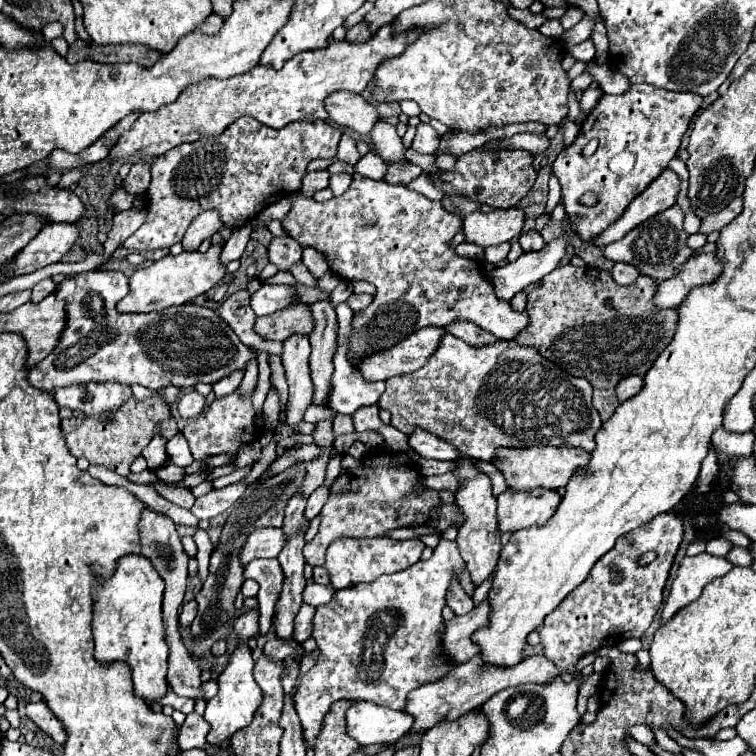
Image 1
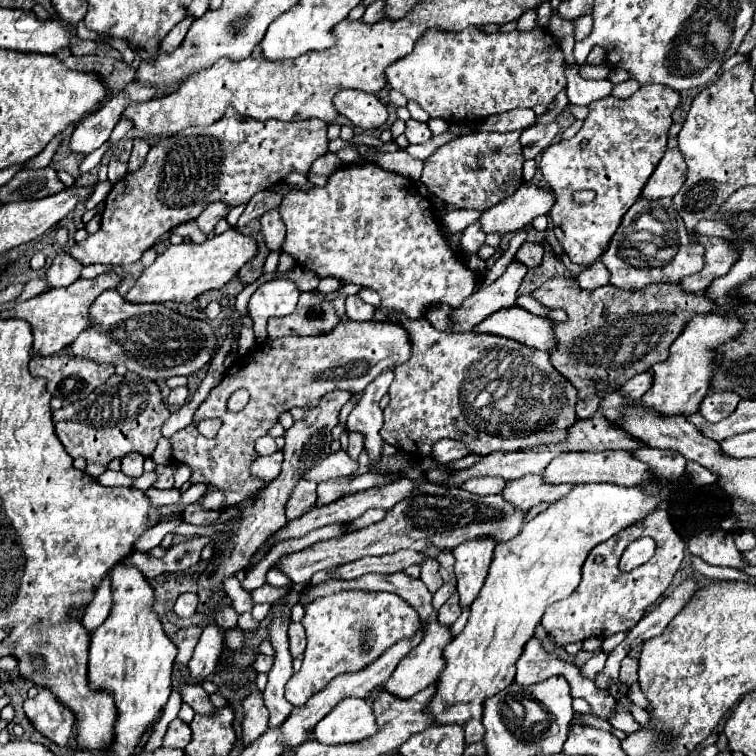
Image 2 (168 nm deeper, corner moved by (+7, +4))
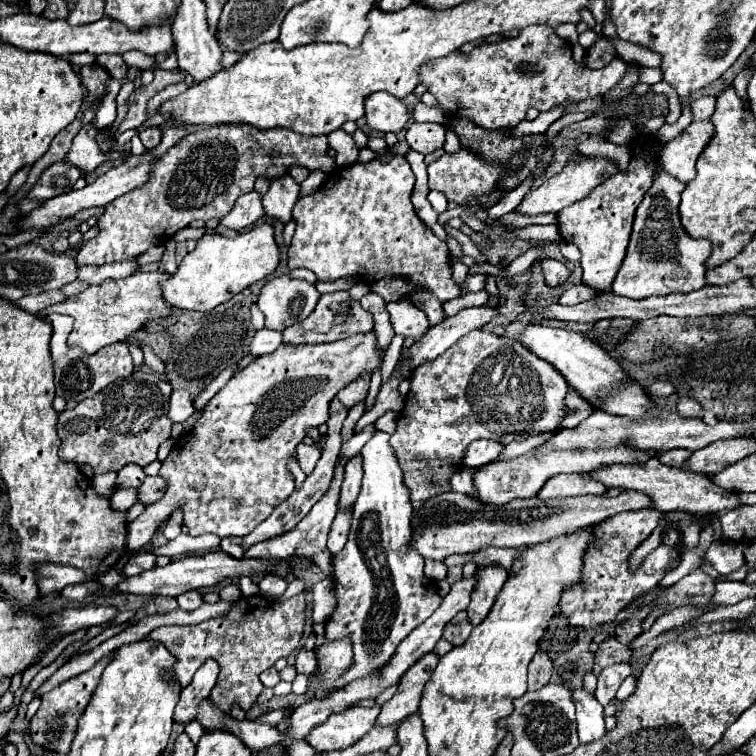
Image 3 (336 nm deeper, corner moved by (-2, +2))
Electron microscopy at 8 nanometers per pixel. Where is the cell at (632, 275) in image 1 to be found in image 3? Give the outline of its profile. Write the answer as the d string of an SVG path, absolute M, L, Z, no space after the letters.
M578 283L578 285L572 285L568 287L562 295L560 295L560 303L562 305L576 305L576 303L582 303L582 301L590 301L594 297L598 297L600 293L596 293L596 289L584 285L584 283Z

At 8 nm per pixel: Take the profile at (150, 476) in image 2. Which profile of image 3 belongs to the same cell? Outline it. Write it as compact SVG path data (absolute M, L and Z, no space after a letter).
M128 487L128 489L116 489L110 497L112 505L116 505L118 509L130 509L136 501L138 501L138 489L136 487Z

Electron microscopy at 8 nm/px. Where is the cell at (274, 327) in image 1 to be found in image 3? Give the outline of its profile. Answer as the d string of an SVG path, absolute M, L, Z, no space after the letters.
M336 291L322 295L316 309L306 317L306 321L300 321L296 325L290 325L282 331L284 343L326 343L326 341L338 341L342 337L348 337L352 333L368 333L372 331L372 315L360 307L358 301L354 301L346 291Z

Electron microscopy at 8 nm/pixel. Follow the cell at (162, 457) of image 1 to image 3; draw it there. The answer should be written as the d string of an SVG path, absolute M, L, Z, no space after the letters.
M128 463L128 465L124 465L124 469L118 471L116 487L140 487L144 479L146 479L144 469L136 463Z

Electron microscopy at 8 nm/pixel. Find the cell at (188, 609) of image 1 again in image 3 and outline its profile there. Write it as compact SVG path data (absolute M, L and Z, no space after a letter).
M186 591L186 593L178 595L176 601L178 601L180 609L184 609L184 611L194 611L194 609L198 609L198 607L204 603L204 597L202 597L200 591Z

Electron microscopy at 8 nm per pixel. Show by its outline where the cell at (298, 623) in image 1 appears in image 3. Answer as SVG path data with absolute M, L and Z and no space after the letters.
M298 649L298 655L296 655L296 669L298 673L312 673L316 669L316 655L314 655L314 649Z

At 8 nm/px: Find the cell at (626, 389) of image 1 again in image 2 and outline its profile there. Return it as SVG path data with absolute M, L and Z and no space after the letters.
M645 371L645 373L639 373L633 379L629 379L625 385L621 385L621 389L627 399L637 401L651 389L651 383L653 383L653 375L651 375L651 371Z

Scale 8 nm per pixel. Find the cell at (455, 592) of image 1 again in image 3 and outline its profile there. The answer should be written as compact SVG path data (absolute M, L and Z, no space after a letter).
M460 611L446 627L444 627L444 639L446 641L450 641L452 645L462 645L466 639L468 639L468 635L470 635L470 631L472 631L472 625L470 625L470 621L468 621L468 617L466 617L466 611Z

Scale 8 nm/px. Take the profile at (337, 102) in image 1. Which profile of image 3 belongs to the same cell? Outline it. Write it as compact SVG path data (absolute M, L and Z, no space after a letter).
M378 91L364 99L364 117L366 125L374 131L398 133L410 115L400 99L392 97L386 91Z

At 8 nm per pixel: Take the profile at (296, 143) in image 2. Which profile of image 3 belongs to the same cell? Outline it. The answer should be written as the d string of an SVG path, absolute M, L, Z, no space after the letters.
M220 125L220 127L206 127L200 131L194 131L188 137L180 139L174 147L170 147L164 157L152 163L150 177L144 185L118 197L106 207L106 213L98 221L100 233L80 247L76 255L76 263L78 265L104 265L112 261L134 261L138 255L142 255L150 247L168 243L178 229L188 227L190 221L194 219L208 221L208 219L224 217L224 213L232 209L236 197L250 193L254 189L256 179L264 177L268 181L274 181L286 175L288 169L294 165L306 167L308 171L316 171L316 169L324 173L334 171L336 163L328 155L328 137L326 135L298 135L284 127L258 131L246 125Z

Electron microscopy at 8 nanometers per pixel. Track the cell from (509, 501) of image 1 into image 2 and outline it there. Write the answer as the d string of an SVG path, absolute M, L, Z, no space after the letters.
M525 475L521 479L513 479L503 489L503 499L513 503L517 509L531 509L539 503L559 501L563 495L571 491L571 485L549 485L541 475Z

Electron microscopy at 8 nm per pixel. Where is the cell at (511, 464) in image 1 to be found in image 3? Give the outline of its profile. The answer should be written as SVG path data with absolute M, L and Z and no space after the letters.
M652 457L644 463L606 465L606 467L594 469L584 475L588 479L600 481L606 489L618 487L622 491L644 493L652 499L652 507L660 509L660 511L686 511L686 513L694 513L694 515L704 515L704 513L720 513L724 509L732 509L732 507L740 505L736 493L724 491L722 487L714 485L710 481L710 477L700 475L700 473L692 473L692 471L686 471L680 467L668 467L668 465L660 463L658 457Z

